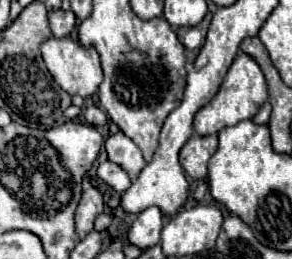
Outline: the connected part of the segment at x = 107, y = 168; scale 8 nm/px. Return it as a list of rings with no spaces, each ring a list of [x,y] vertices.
[[[103,161],[97,167],[97,177],[103,179],[111,187],[111,191],[113,191],[109,201],[107,201],[107,207],[109,209],[117,209],[119,201],[121,201],[121,195],[131,187],[129,175],[119,165],[115,165],[111,161]]]

